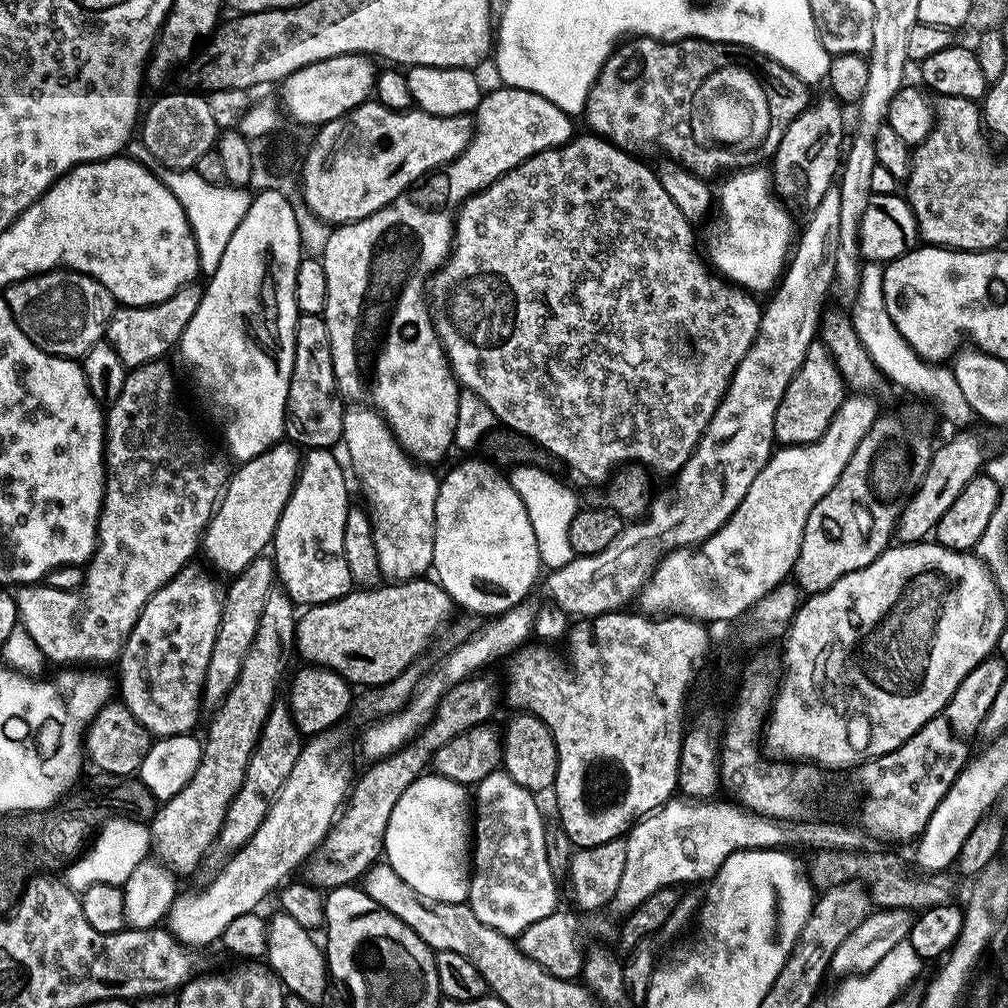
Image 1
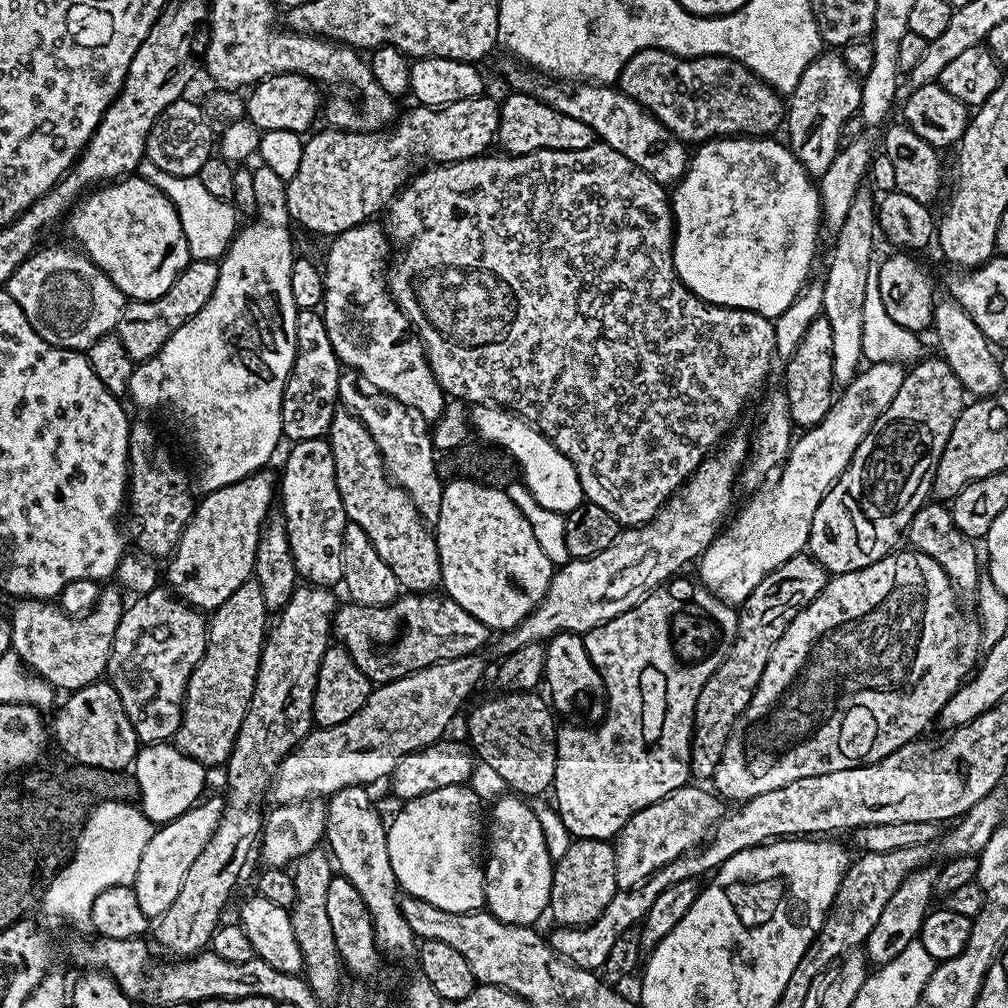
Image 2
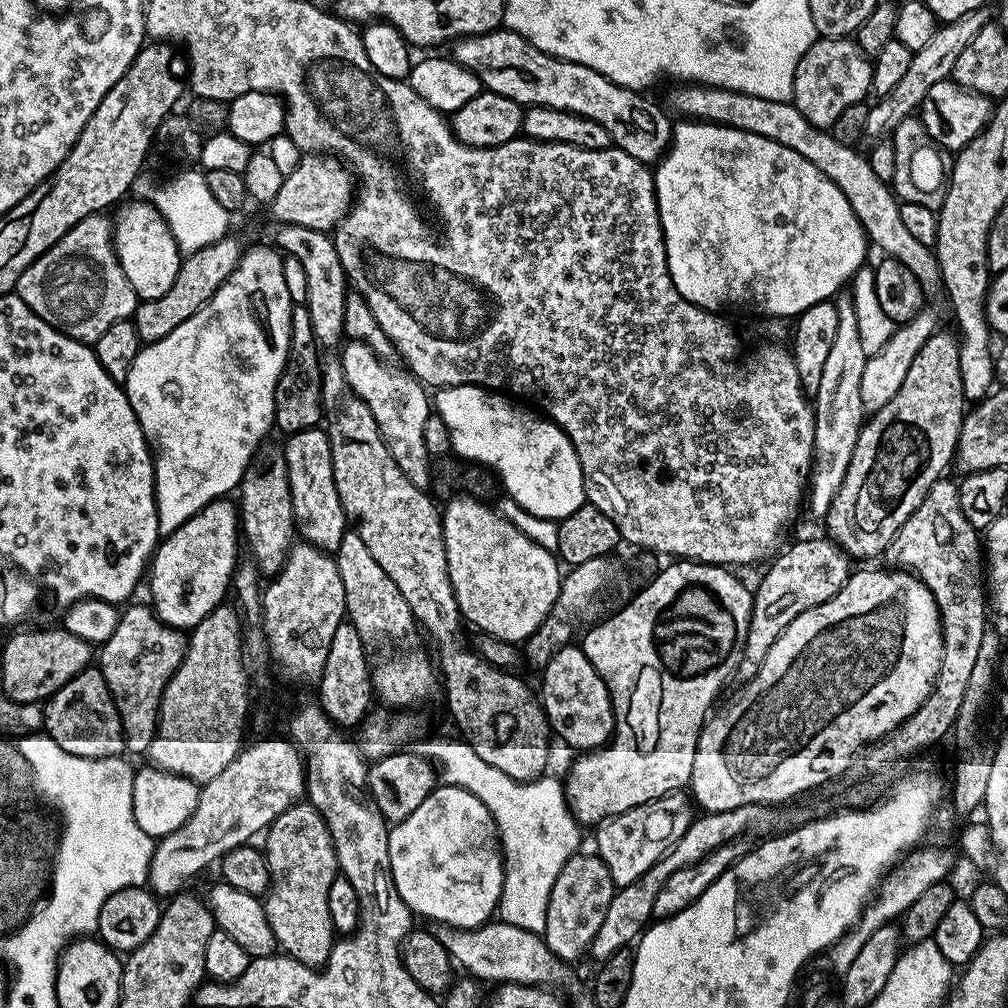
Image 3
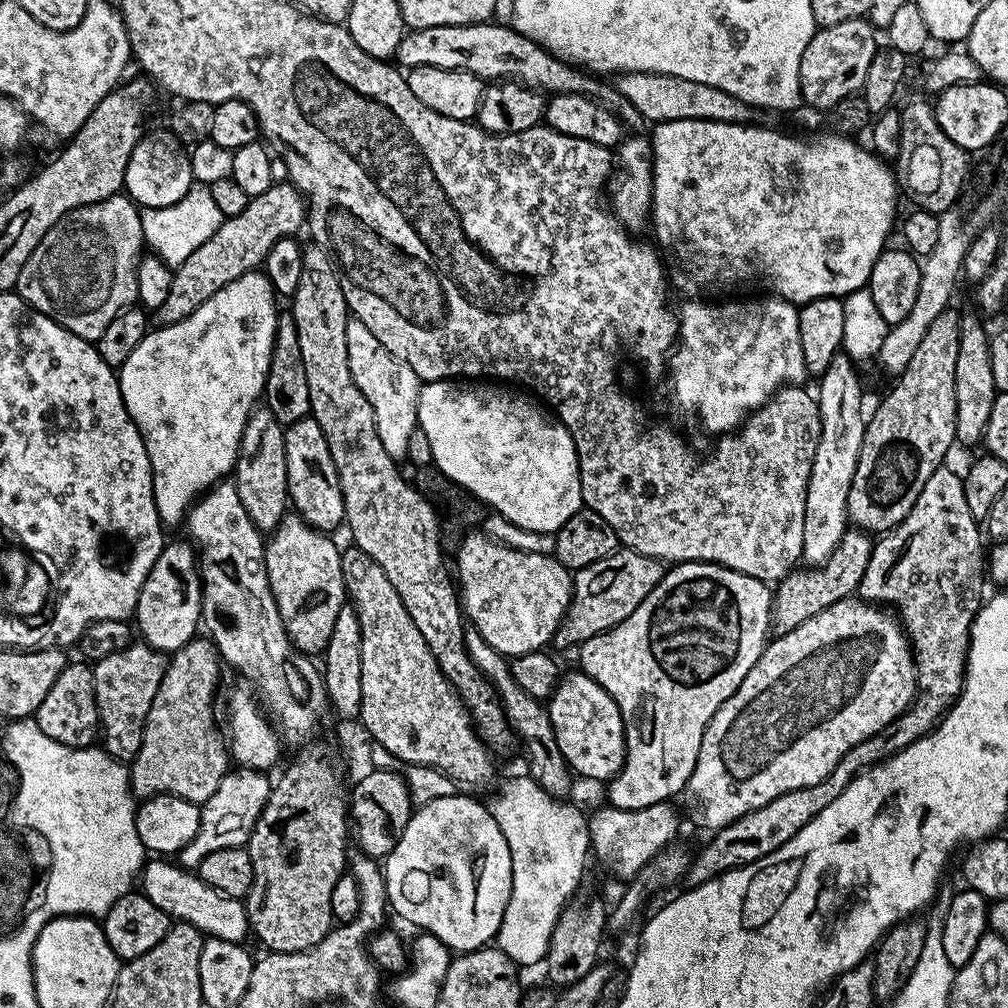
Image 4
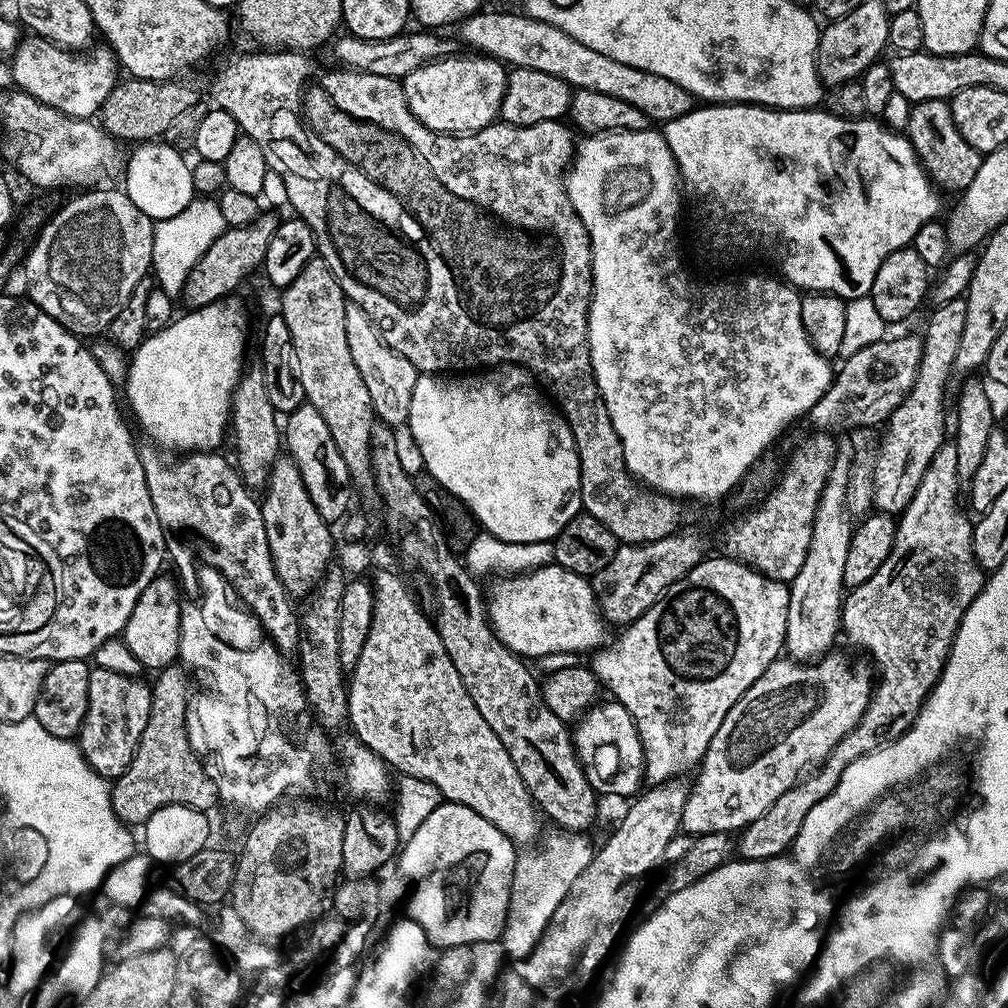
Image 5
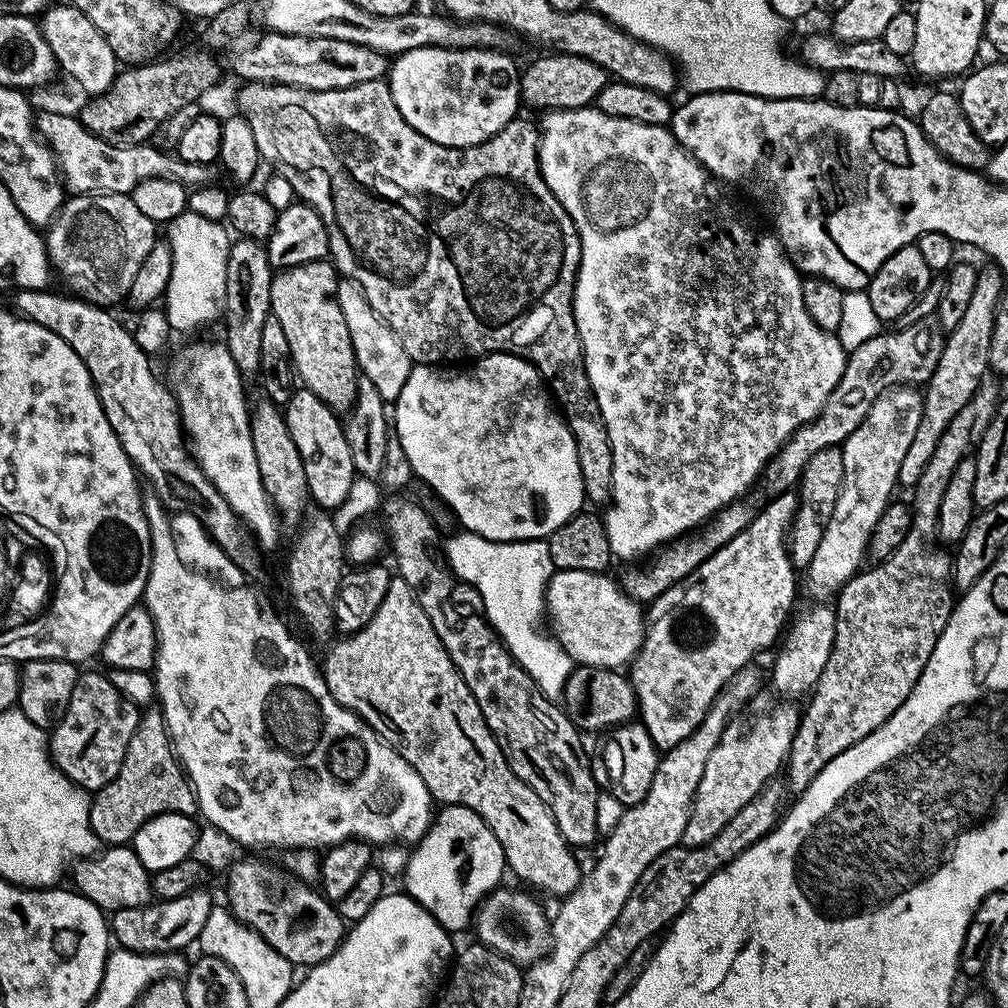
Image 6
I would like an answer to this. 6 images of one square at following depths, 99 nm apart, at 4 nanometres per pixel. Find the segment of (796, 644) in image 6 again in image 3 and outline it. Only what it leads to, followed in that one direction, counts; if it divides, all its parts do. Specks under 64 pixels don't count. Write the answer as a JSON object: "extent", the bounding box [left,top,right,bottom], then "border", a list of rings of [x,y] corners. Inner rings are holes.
{"extent":[806,291,869,518],"border":[[[841,291],[835,297],[834,303],[838,310],[838,331],[824,363],[818,390],[814,394],[816,450],[814,469],[806,488],[806,508],[820,518],[827,517],[830,506],[846,478],[846,470],[850,466],[858,434],[866,420],[862,406],[862,370],[869,357],[862,350],[862,338],[858,335],[858,314],[854,314],[851,291]]]}

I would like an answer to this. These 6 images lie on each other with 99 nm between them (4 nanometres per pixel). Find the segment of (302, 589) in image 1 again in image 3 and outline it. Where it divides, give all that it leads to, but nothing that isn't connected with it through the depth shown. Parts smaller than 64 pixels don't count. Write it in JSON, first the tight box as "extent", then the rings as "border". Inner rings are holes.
{"extent":[282,426,346,554],"border":[[[317,426],[291,433],[285,440],[288,441],[283,441],[282,447],[288,467],[288,481],[299,539],[321,548],[326,553],[334,554],[346,531],[346,517],[342,502],[338,498],[338,490],[334,486],[328,433],[323,427]]]}

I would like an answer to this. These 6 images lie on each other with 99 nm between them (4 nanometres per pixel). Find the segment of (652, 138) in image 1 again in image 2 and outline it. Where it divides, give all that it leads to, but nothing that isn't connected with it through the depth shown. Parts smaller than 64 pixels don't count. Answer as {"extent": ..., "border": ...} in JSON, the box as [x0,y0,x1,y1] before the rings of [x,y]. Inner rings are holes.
{"extent":[618,48,786,146],"border":[[[644,48],[628,59],[618,87],[692,146],[721,136],[764,138],[786,120],[781,93],[728,56],[679,56],[661,48]]]}

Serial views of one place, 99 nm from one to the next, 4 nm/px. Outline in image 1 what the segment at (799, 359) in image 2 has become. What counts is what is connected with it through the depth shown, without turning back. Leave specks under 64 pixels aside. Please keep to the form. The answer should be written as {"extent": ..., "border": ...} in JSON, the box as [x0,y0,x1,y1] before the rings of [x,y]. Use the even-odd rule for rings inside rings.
{"extent":[774,342,846,444],"border":[[[822,342],[812,344],[810,350],[806,350],[806,358],[802,358],[798,374],[794,374],[790,386],[786,386],[786,394],[782,394],[778,414],[774,414],[776,444],[809,444],[822,438],[845,399],[846,385],[830,350]]]}

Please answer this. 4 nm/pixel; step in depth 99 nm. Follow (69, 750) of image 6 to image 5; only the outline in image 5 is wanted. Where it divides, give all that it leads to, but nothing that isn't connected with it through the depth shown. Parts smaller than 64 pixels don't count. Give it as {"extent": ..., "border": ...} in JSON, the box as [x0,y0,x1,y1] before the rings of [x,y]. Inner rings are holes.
{"extent":[78,667,152,778],"border":[[[98,667],[89,671],[88,709],[80,723],[78,749],[99,776],[115,778],[128,769],[142,738],[142,730],[146,730],[151,705],[152,689],[147,679]]]}

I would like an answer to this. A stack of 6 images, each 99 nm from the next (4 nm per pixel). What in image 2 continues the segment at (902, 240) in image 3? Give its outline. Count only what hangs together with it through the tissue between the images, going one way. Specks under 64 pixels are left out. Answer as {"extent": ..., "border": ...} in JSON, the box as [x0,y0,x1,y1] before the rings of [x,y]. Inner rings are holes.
{"extent":[932,299,1005,398],"border":[[[937,299],[932,309],[932,323],[934,333],[936,332],[936,340],[940,343],[939,355],[948,363],[950,370],[954,370],[965,393],[976,398],[983,398],[994,396],[1001,391],[1005,381],[1000,373],[997,353],[992,353],[995,352],[993,345],[989,344],[982,334],[982,330],[978,330],[974,318],[970,318],[970,314],[966,314],[966,310],[956,299]]]}

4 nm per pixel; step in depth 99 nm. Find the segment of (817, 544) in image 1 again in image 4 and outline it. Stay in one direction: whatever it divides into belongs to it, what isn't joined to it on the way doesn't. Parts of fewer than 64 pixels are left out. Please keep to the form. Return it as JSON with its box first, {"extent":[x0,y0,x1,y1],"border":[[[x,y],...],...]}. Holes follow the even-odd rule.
{"extent":[848,306,961,534],"border":[[[949,306],[946,310],[942,310],[942,314],[938,314],[938,318],[934,318],[934,323],[931,324],[930,330],[926,330],[926,335],[922,337],[922,343],[918,345],[917,352],[910,358],[910,366],[906,366],[906,370],[895,377],[896,385],[893,386],[892,393],[877,406],[876,413],[873,416],[871,413],[867,417],[862,450],[858,454],[858,466],[854,470],[854,482],[850,486],[848,519],[855,527],[869,534],[883,534],[904,521],[906,514],[910,514],[918,494],[922,494],[922,486],[926,486],[926,478],[930,478],[930,474],[934,474],[934,470],[945,463],[944,455],[956,444],[956,431],[954,430],[954,370],[958,359],[960,317],[961,313],[959,311],[955,312],[955,307]]]}

